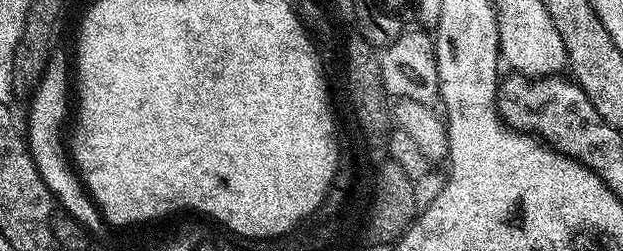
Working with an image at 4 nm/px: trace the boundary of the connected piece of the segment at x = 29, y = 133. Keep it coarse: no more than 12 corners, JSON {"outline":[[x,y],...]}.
{"outline":[[56,46],[24,136],[55,201],[87,233],[104,221],[64,140],[68,58]]}

